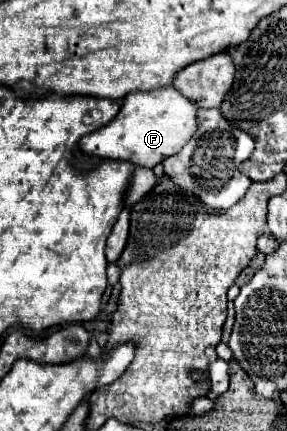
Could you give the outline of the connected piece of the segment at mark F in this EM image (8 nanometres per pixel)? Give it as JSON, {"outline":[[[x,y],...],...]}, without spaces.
{"outline":[[[173,86],[153,92],[133,92],[125,96],[119,114],[105,128],[91,132],[81,140],[81,152],[101,160],[125,160],[135,166],[155,168],[167,156],[177,154],[197,130],[197,106],[183,98]]]}

